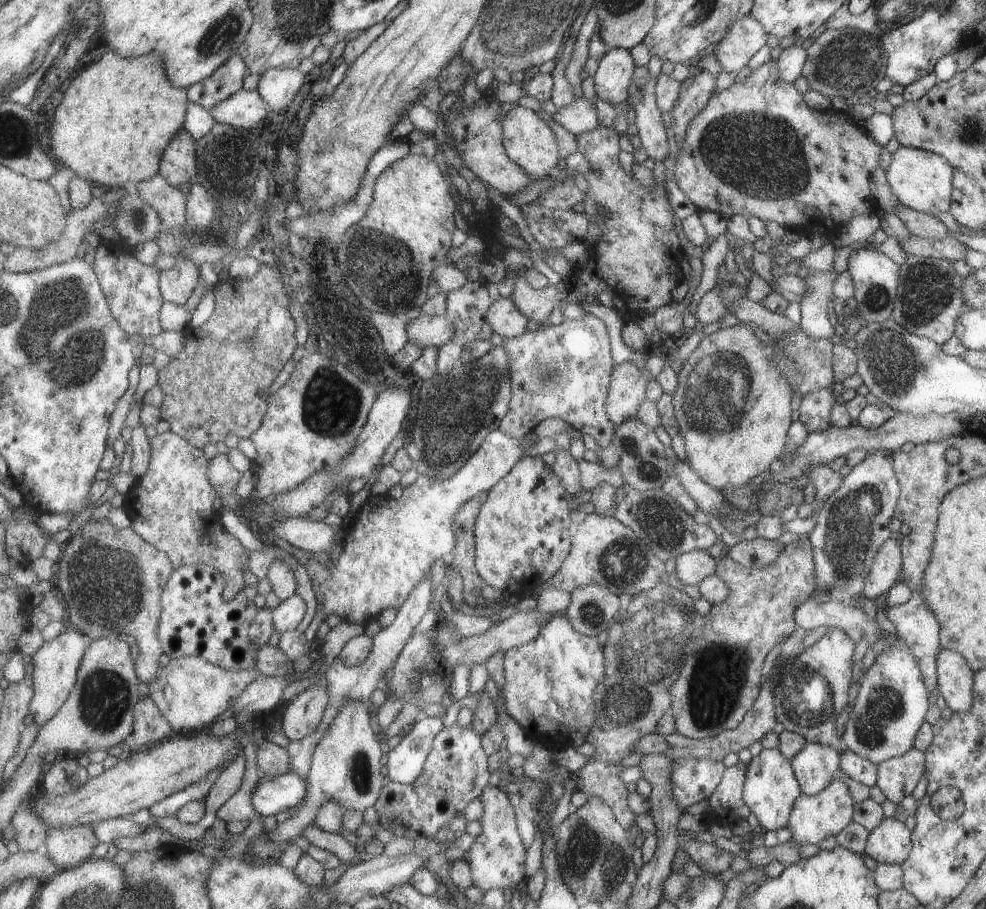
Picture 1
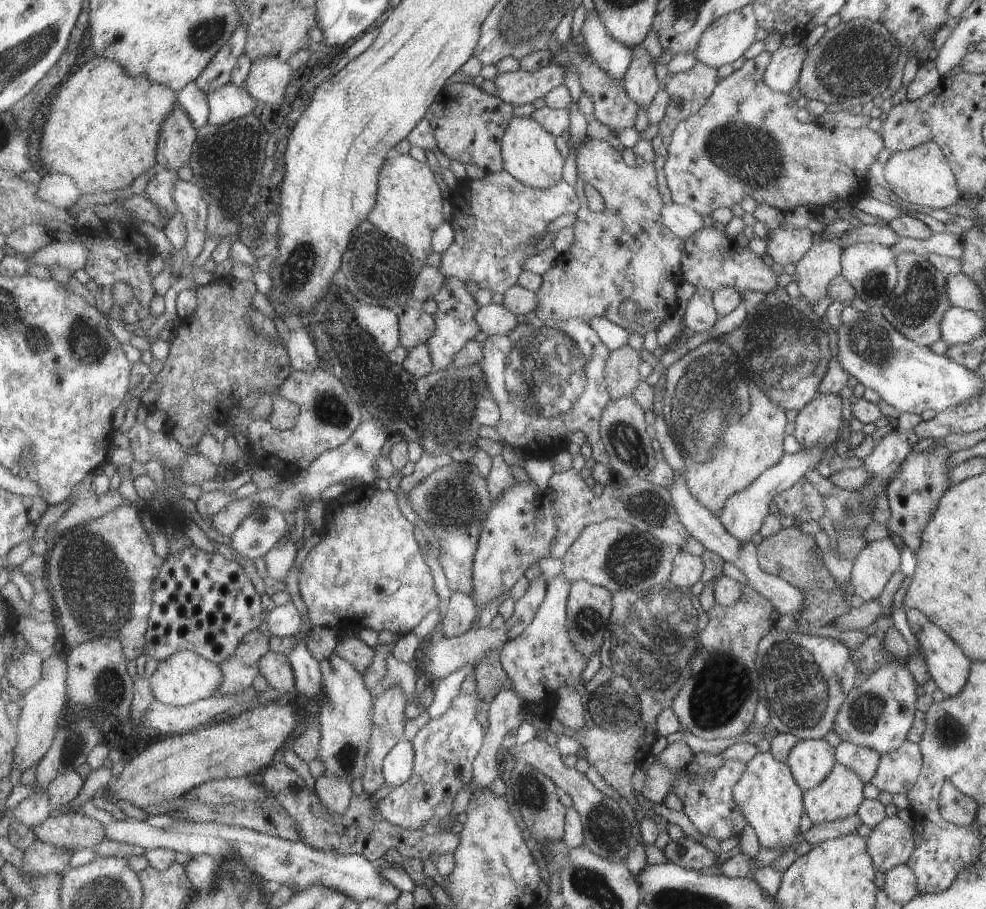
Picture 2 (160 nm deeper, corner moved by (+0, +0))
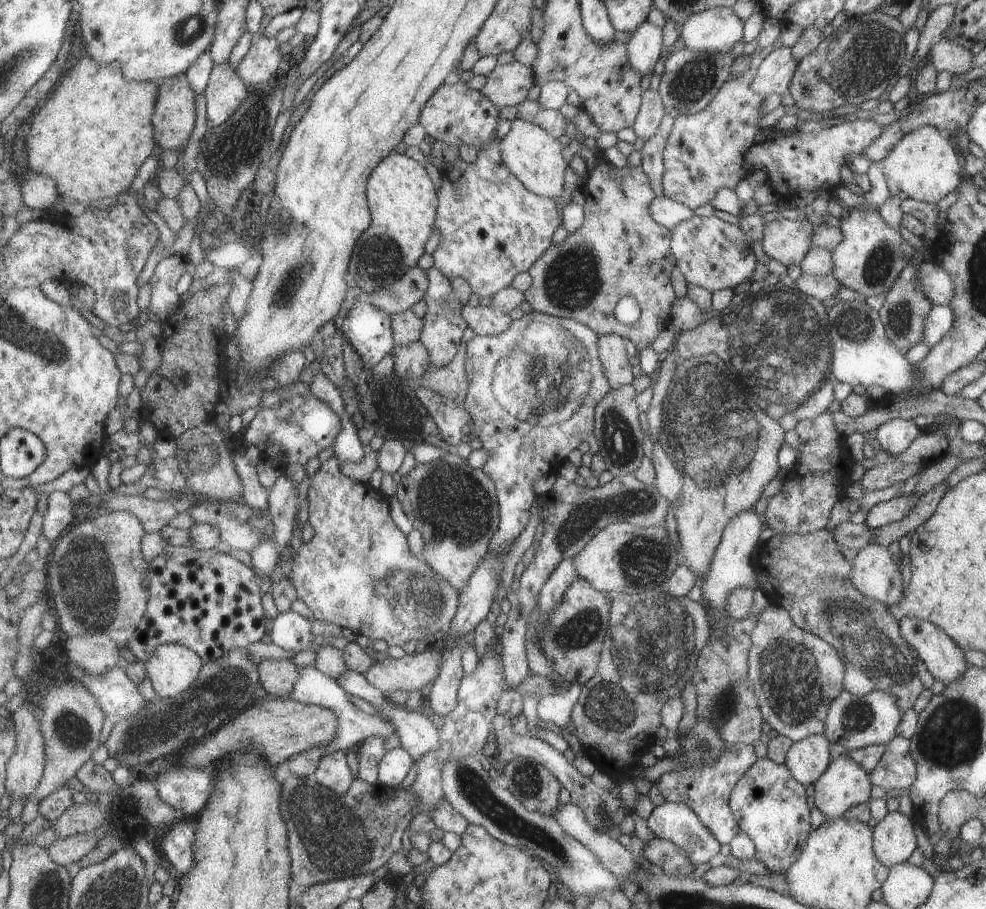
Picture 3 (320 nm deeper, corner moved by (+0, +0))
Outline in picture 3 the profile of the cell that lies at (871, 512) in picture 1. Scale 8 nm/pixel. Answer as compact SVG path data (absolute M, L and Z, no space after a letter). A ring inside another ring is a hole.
M891 419L873 430L871 437L877 439L883 451L896 456L901 451L905 451L920 433L921 430L911 420Z

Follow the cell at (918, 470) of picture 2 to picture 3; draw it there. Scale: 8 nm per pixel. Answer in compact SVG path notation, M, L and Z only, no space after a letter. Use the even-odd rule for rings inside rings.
M911 492L908 496L899 494L889 500L881 501L869 509L863 523L870 529L874 529L885 526L886 523L901 520L912 510L917 499L918 496Z

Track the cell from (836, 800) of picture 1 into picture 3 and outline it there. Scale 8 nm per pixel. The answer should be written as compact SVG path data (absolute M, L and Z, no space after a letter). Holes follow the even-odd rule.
M847 753L831 761L814 786L814 806L826 819L843 817L856 804L867 801L871 790L868 772Z

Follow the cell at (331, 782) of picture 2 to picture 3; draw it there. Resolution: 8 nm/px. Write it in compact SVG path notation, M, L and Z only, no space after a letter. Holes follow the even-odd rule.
M346 750L325 753L314 776L317 782L324 787L334 788L340 795L344 795L355 780L347 762L347 753Z

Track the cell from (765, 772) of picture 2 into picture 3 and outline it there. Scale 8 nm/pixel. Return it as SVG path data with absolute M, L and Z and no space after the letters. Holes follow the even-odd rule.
M767 757L756 759L752 765L737 780L730 792L728 805L737 823L739 832L751 839L754 844L754 858L763 862L769 873L785 875L789 868L802 854L806 843L807 830L811 830L809 822L809 808L805 804L805 790L803 785L790 775L790 769L784 763L775 764Z

